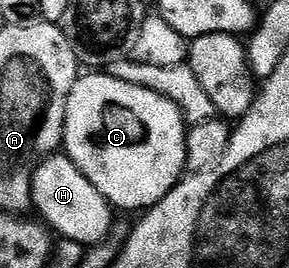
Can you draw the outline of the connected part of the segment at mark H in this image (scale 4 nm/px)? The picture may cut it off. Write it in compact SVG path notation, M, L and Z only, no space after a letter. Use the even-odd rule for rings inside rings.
M55 153L35 167L32 193L33 210L38 210L43 215L41 218L45 226L51 232L59 231L57 234L61 238L76 241L87 249L110 238L116 222L115 208L102 196L100 189L96 189L96 185L92 185L92 181L88 181L88 177L76 169L65 153Z

